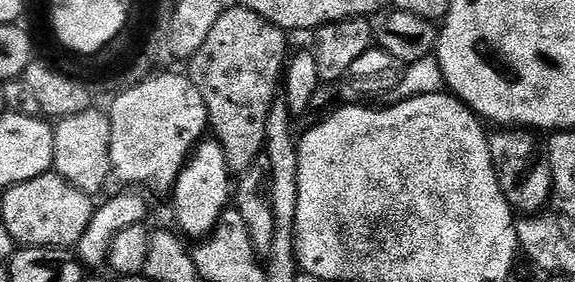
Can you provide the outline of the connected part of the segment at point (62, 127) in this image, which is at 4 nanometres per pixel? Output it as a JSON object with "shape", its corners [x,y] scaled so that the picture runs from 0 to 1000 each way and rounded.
{"shape":[[[155,390],[143,404],[113,411],[96,429],[92,599],[122,660],[143,674],[150,691],[167,702],[181,663],[190,663],[195,635],[191,589],[191,433],[177,394]]]}

